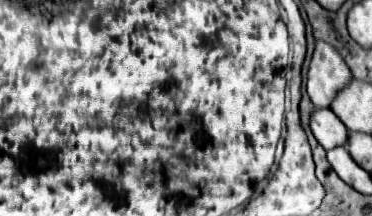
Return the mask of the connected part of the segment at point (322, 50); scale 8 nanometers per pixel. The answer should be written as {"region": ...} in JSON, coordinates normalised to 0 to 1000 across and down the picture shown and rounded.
{"region":[[[847,185],[847,231],[825,324],[825,435],[852,500],[879,500],[895,444],[938,389],[944,333],[917,250],[868,185]]]}

